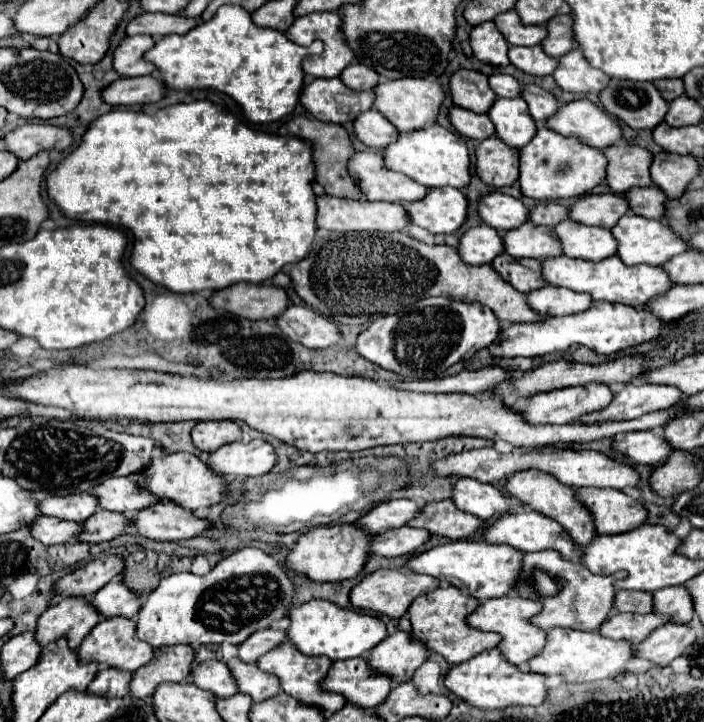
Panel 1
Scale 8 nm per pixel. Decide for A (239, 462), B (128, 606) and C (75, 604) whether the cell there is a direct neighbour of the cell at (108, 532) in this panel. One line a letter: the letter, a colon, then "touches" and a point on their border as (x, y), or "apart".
A: apart
B: apart
C: apart

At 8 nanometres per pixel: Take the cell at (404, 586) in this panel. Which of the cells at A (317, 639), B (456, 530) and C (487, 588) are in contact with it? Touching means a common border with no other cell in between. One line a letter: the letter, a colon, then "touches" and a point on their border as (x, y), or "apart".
A: touches (360, 610)
B: apart
C: touches (423, 573)

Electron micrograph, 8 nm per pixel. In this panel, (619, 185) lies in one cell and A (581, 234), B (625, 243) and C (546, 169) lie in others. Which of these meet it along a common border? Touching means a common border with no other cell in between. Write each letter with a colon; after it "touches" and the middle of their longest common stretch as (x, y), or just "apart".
A: apart
B: apart
C: touches (607, 165)

